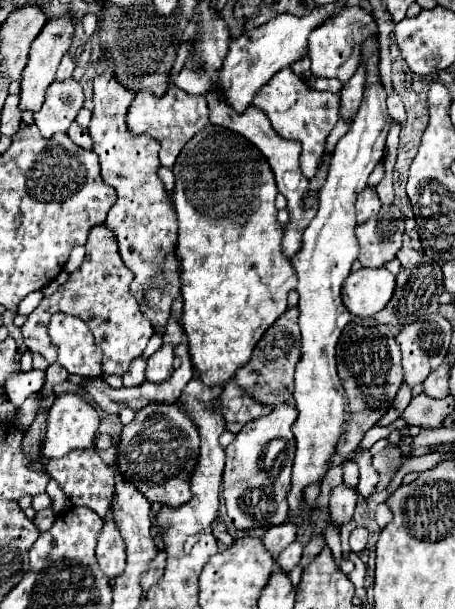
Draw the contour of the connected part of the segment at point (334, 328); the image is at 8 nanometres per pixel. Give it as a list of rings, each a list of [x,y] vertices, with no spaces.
[[[366,41],[362,45],[364,61],[368,63],[368,79],[364,87],[364,99],[354,117],[350,131],[338,141],[330,165],[330,173],[326,185],[320,191],[318,213],[312,223],[304,229],[302,247],[298,255],[292,257],[298,285],[296,291],[300,293],[300,333],[302,333],[302,359],[296,365],[296,379],[294,379],[294,399],[298,409],[298,419],[292,425],[296,437],[296,459],[292,469],[292,485],[288,491],[288,505],[290,517],[298,517],[304,505],[304,489],[312,483],[324,481],[326,473],[332,467],[332,457],[336,455],[338,441],[344,435],[344,427],[350,423],[348,403],[344,387],[338,379],[336,371],[336,343],[350,321],[350,313],[342,303],[342,283],[350,273],[352,263],[358,257],[358,241],[356,241],[356,211],[354,201],[358,193],[366,187],[368,175],[384,157],[386,135],[390,129],[390,115],[386,109],[386,93],[382,83],[378,83],[378,43]]]

